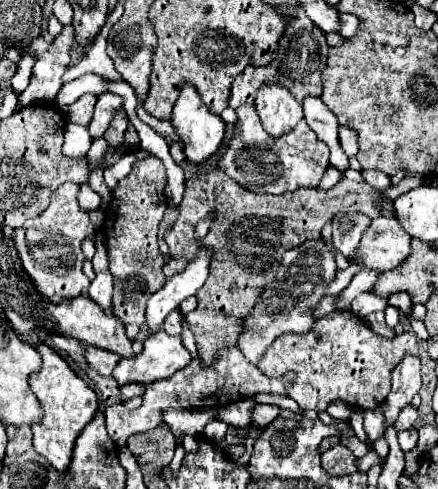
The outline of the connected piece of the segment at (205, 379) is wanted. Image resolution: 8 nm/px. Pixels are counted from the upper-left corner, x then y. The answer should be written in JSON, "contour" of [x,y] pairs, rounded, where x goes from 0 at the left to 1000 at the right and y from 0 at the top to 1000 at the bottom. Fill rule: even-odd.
{"contour":[[[416,642],[416,699],[425,708],[425,716],[438,724],[438,736],[425,753],[406,757],[397,769],[379,773],[379,777],[361,777],[352,785],[333,785],[333,802],[329,802],[329,822],[315,838],[283,838],[283,826],[269,830],[251,830],[242,834],[242,879],[251,900],[265,904],[269,916],[288,912],[288,900],[301,888],[315,883],[333,883],[347,879],[356,871],[370,867],[370,843],[379,834],[452,834],[452,826],[530,826],[557,814],[575,814],[594,804],[623,804],[653,810],[653,789],[644,777],[612,777],[571,736],[557,732],[557,724],[534,708],[534,712],[507,712],[493,720],[493,736],[479,748],[466,748],[457,740],[452,728],[452,712],[443,699],[443,683],[434,683],[434,671],[425,663],[425,650]],[[447,793],[466,793],[452,798]]]}

